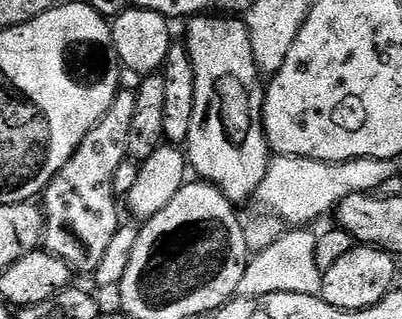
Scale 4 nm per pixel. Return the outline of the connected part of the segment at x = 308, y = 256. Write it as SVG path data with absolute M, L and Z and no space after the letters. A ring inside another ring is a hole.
M289 228L270 247L254 253L241 281L240 293L246 298L301 294L302 299L321 293L322 270L315 264L318 235L309 228Z

